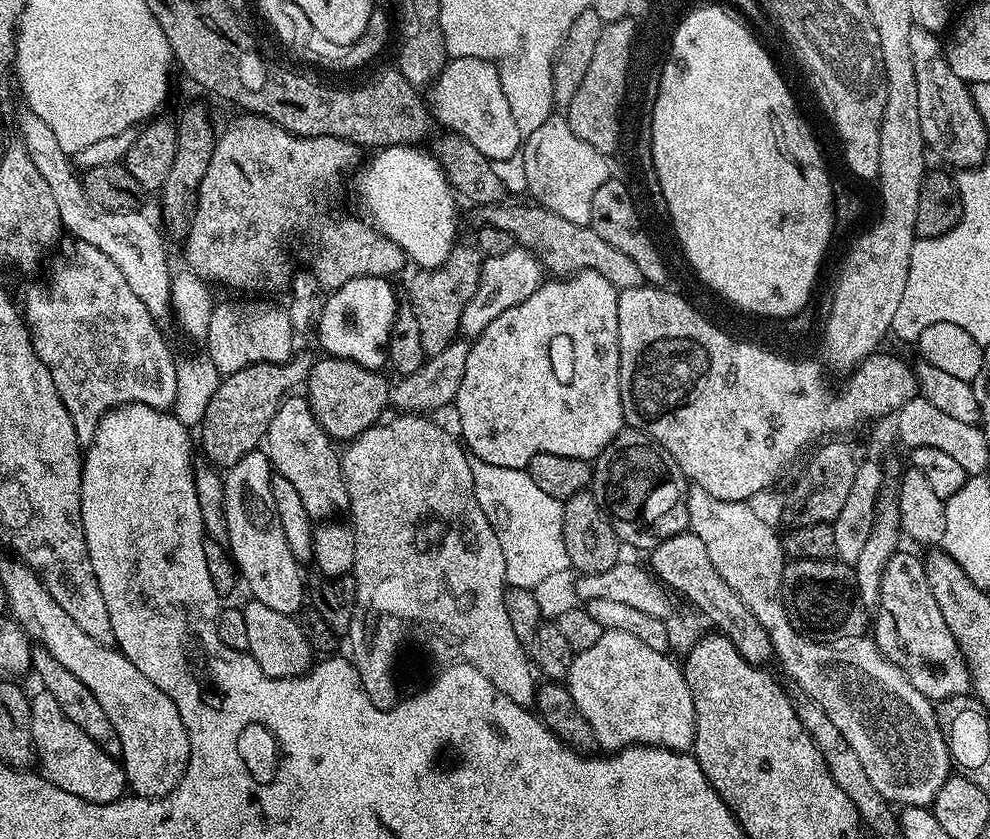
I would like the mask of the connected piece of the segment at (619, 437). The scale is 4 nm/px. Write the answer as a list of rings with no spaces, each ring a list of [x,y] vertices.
[[[621,430],[609,444],[600,451],[594,461],[592,470],[591,491],[606,509],[612,521],[612,528],[625,545],[633,544],[636,548],[651,550],[666,538],[677,536],[688,528],[688,495],[689,485],[684,479],[678,462],[666,451],[657,440],[651,440],[645,432]]]

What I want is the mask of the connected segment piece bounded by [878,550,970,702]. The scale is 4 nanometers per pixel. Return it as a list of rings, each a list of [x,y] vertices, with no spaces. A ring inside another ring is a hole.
[[[898,550],[886,562],[886,568],[882,570],[882,584],[880,586],[880,603],[879,611],[884,611],[884,620],[888,624],[892,624],[892,632],[896,635],[896,653],[891,653],[890,659],[908,675],[908,680],[914,686],[914,690],[921,692],[927,700],[939,702],[939,700],[948,700],[951,696],[969,695],[970,677],[968,675],[968,667],[964,661],[962,650],[958,646],[958,642],[954,642],[954,634],[950,634],[950,626],[946,626],[946,621],[942,618],[942,610],[938,610],[938,602],[934,602],[934,594],[930,594],[930,582],[926,582],[926,570],[924,569],[923,559],[919,555],[915,556],[912,552],[904,552]]]

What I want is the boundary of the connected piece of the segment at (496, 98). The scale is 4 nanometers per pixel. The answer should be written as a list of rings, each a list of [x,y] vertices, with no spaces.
[[[458,56],[449,59],[431,85],[432,100],[430,96],[430,112],[438,123],[449,133],[466,138],[478,146],[478,150],[491,161],[512,158],[522,148],[522,137],[514,118],[511,117],[509,103],[502,94],[502,86],[499,84],[499,70],[491,60],[479,60],[478,58],[466,58]]]

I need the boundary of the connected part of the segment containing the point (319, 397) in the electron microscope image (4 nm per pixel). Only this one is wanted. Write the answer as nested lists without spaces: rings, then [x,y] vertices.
[[[325,355],[324,360],[317,359],[313,363],[306,381],[306,399],[318,426],[326,432],[334,442],[347,442],[360,436],[373,424],[390,404],[390,380],[383,371],[375,368],[363,368],[349,360],[337,356]]]

